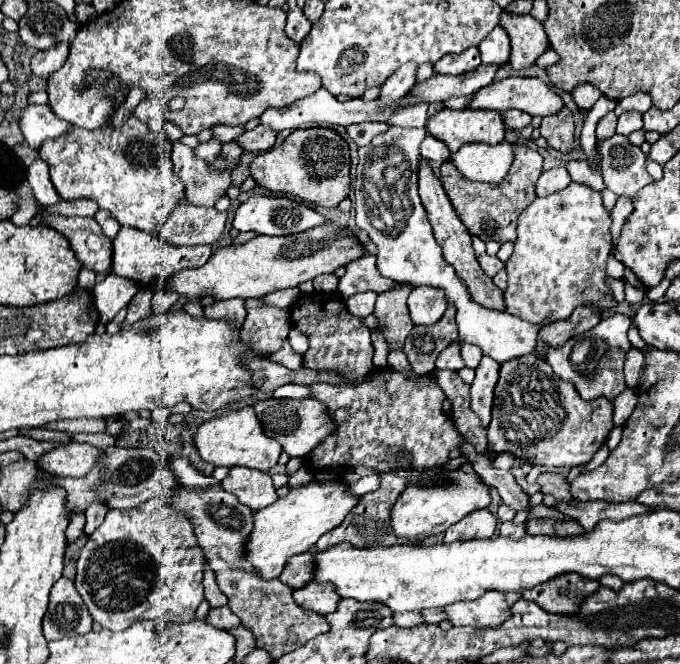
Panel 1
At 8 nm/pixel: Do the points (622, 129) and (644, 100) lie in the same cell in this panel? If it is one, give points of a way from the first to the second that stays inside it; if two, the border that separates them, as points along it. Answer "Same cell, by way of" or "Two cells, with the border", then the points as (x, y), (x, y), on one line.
Two cells, with the border (618, 118), (623, 113), (629, 111), (638, 111), (639, 113), (643, 114)

